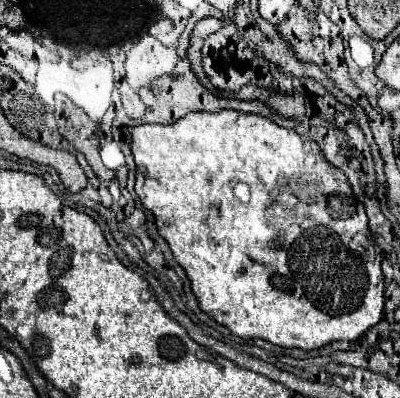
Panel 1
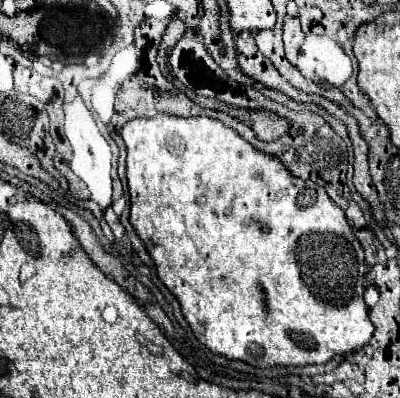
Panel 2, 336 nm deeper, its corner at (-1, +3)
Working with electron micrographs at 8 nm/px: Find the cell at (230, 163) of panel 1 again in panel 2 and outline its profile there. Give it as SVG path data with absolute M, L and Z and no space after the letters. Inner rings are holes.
M159 113L151 119L131 119L123 125L121 137L127 145L127 183L131 195L129 221L135 227L141 241L145 243L153 263L157 265L159 279L179 299L181 311L201 343L205 343L211 351L225 355L227 359L241 359L253 367L273 367L273 365L303 367L327 363L335 355L345 355L347 351L363 347L365 343L371 341L375 325L369 319L369 307L363 301L365 293L363 277L367 273L365 249L355 237L351 225L347 223L343 209L335 201L331 201L331 197L323 187L301 185L299 179L287 167L283 167L283 163L275 155L255 149L231 127L211 117L173 117L167 113Z

